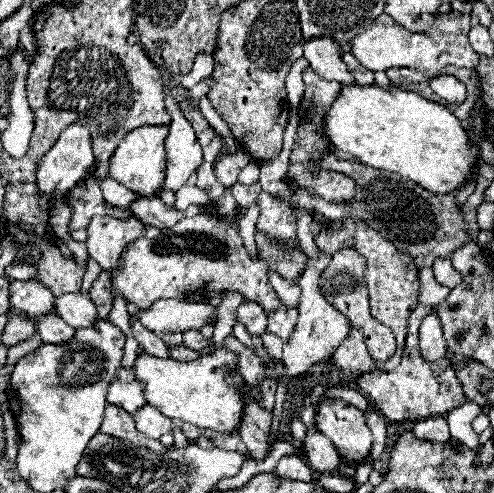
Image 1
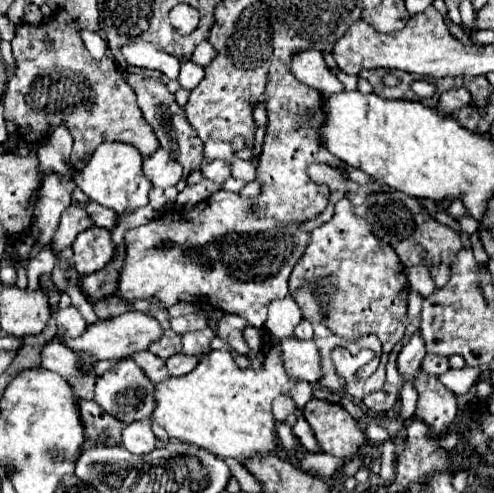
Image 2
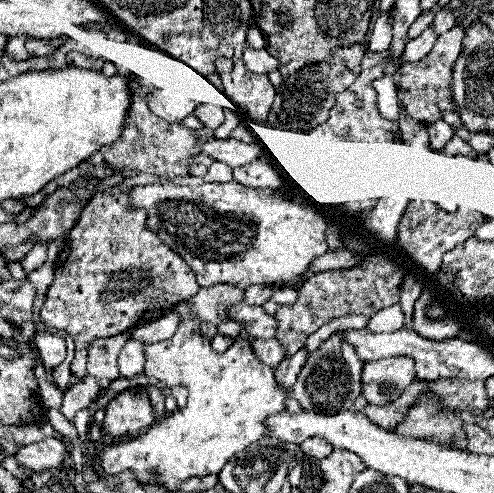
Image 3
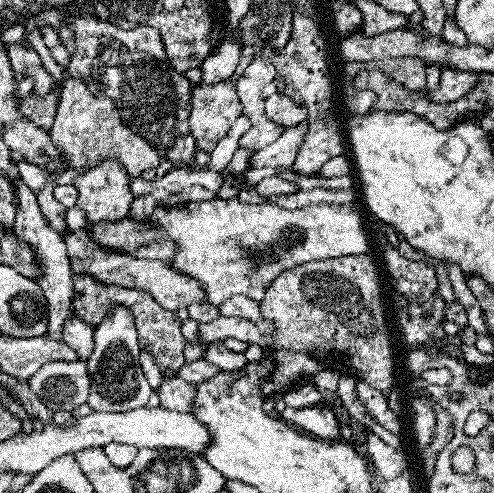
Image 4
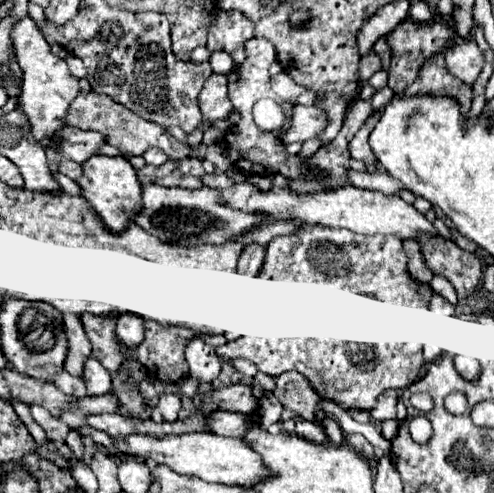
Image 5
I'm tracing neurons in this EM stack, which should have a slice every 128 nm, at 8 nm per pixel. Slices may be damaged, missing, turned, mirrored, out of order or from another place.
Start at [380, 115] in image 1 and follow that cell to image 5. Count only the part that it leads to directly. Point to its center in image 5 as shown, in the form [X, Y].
[489, 177]

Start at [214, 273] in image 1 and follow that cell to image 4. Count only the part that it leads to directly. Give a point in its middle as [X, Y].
[233, 248]

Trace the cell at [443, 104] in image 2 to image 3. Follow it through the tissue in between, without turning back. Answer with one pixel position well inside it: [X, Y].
[16, 49]

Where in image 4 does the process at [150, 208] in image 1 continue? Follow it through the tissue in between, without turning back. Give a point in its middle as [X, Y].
[67, 195]

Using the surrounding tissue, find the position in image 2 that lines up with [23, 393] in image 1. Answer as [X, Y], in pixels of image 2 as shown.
[12, 409]

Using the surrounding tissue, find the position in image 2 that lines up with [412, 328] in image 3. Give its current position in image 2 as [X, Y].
[53, 330]

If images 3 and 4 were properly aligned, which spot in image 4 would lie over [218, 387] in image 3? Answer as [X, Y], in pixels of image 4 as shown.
[231, 398]

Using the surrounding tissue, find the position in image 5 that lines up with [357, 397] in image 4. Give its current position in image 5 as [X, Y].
[353, 414]

